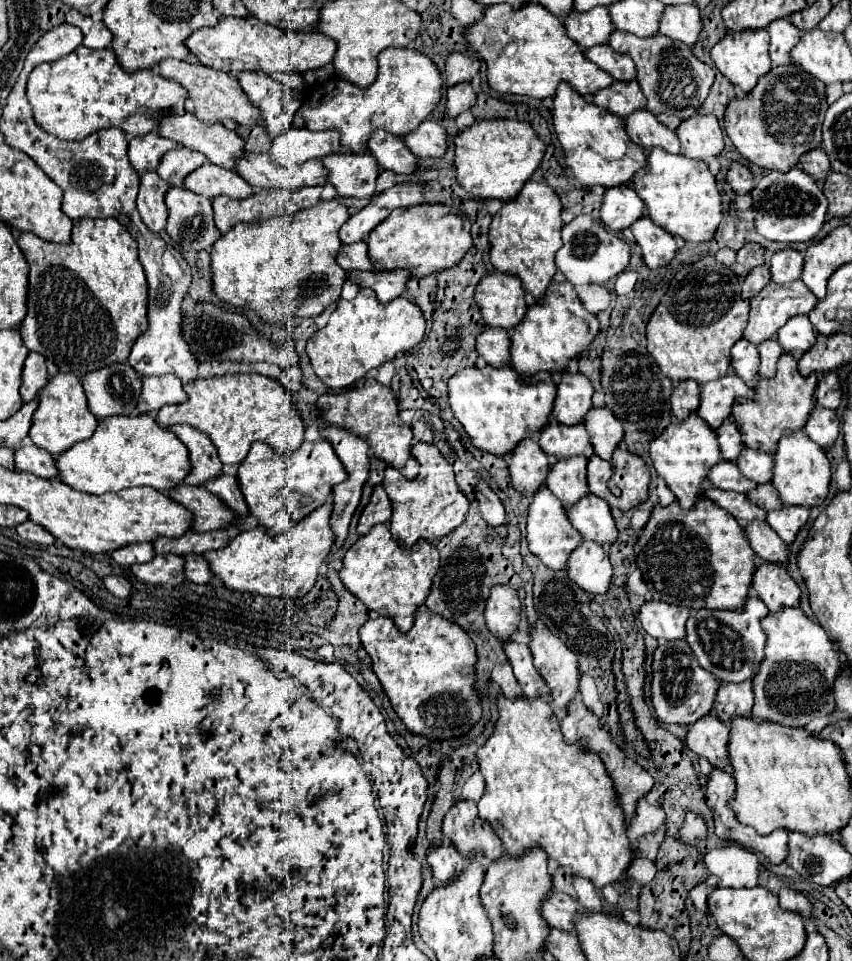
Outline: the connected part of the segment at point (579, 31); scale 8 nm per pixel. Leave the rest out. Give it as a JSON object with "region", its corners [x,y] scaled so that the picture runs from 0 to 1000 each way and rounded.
{"region":[[[695,7],[692,11],[671,9],[662,18],[662,30],[669,41],[678,45],[681,51],[692,51],[704,45],[714,45],[716,32],[721,26],[716,24],[716,16],[711,7]]]}

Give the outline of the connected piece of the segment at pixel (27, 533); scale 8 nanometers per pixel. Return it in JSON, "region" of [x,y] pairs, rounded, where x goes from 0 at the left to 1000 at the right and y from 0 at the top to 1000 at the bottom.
{"region":[[[28,542],[19,548],[21,557],[35,565],[45,565],[45,567],[61,567],[66,561],[49,548],[49,546],[42,546],[40,542]]]}

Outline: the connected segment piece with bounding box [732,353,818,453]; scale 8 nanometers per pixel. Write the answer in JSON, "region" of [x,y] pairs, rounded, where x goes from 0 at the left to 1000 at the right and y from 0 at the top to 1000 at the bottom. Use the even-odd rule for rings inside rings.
{"region":[[[920,367],[911,378],[911,390],[904,394],[899,392],[890,394],[890,401],[885,403],[885,415],[876,415],[871,421],[859,421],[859,434],[869,444],[873,463],[887,469],[908,471],[913,457],[923,446],[939,446],[946,440],[951,424],[955,424],[958,399],[960,399],[958,388],[941,392],[934,384],[934,374],[927,367]]]}

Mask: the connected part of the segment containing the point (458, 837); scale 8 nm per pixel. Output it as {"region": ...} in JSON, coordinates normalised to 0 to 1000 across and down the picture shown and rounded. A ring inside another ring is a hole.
{"region":[[[540,831],[533,836],[521,850],[519,867],[547,892],[552,892],[556,881],[561,881],[561,886],[566,886],[575,896],[589,892],[589,877],[577,858],[561,850],[556,834]]]}

